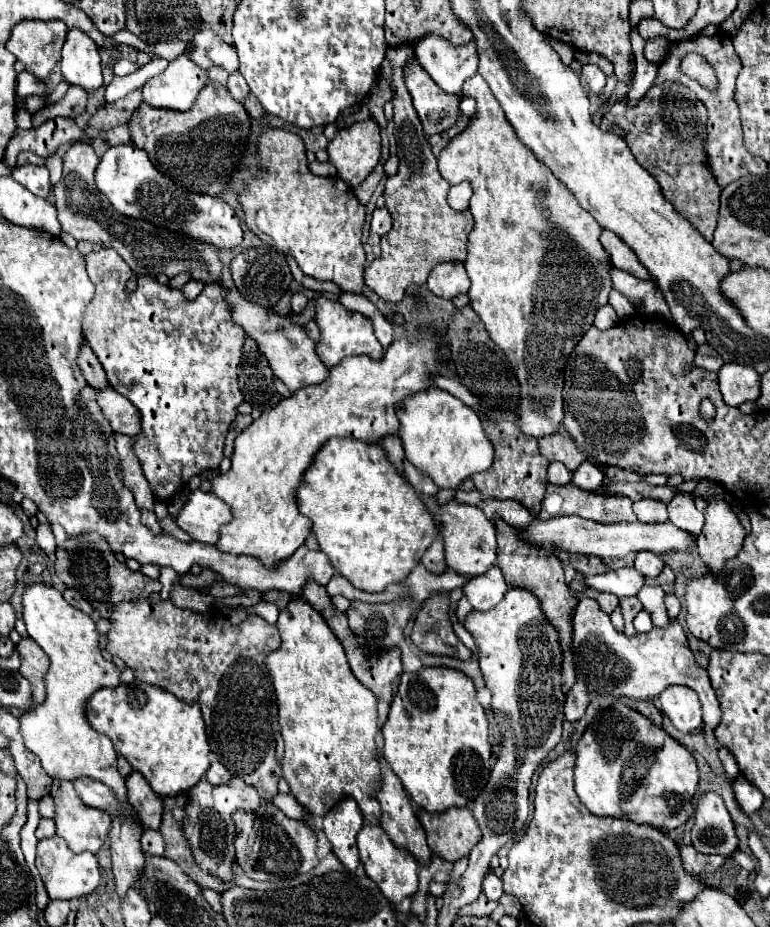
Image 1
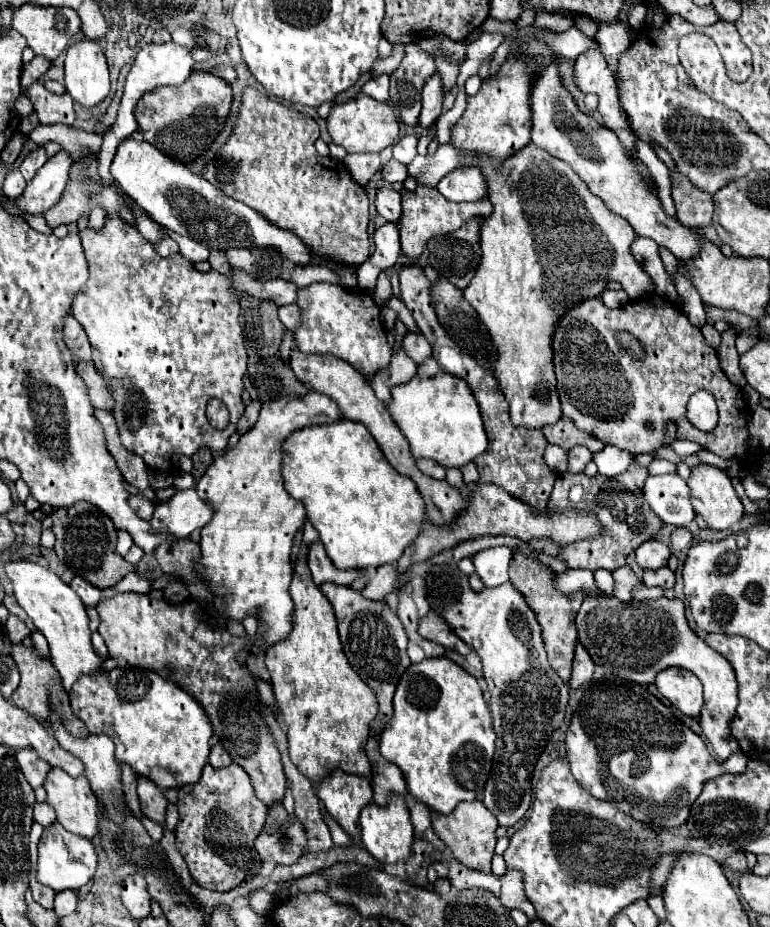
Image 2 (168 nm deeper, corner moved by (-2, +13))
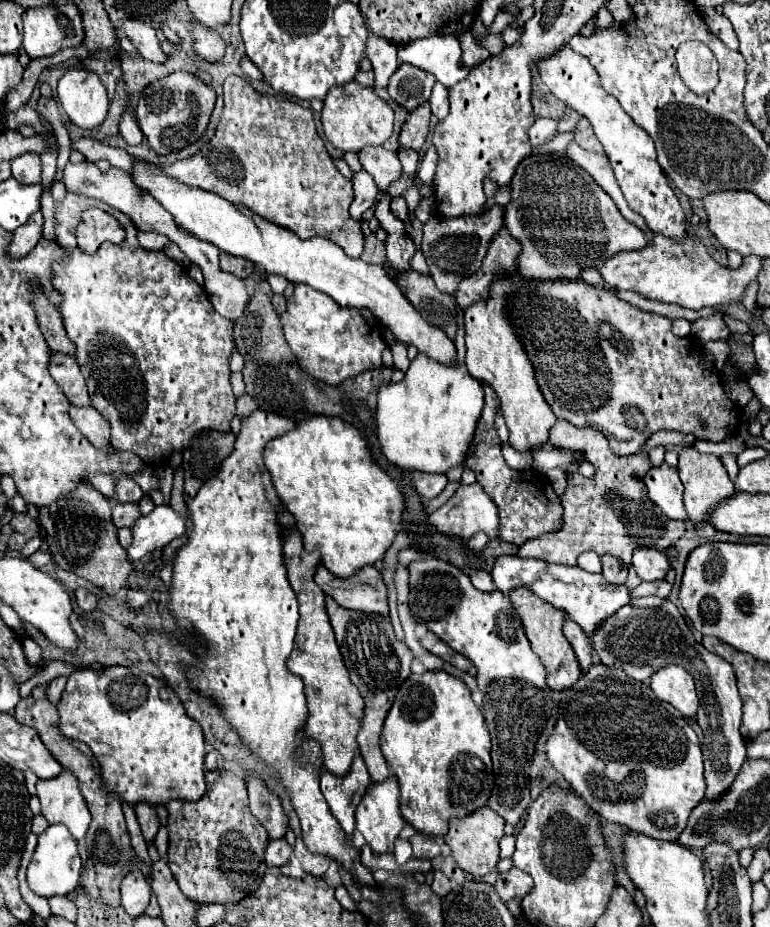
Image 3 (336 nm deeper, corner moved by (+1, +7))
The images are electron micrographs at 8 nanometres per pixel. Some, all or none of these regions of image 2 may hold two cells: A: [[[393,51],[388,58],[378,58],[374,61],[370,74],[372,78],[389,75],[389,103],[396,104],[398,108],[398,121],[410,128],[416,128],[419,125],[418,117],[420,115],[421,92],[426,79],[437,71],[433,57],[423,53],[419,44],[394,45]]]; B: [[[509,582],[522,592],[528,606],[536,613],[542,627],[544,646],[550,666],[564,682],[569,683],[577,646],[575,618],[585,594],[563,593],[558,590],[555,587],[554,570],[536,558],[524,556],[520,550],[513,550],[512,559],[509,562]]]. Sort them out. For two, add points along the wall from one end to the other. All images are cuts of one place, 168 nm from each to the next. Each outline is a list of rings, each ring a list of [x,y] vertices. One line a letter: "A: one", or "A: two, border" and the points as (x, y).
A: two, border (405, 45), (400, 63), (389, 75)
B: one

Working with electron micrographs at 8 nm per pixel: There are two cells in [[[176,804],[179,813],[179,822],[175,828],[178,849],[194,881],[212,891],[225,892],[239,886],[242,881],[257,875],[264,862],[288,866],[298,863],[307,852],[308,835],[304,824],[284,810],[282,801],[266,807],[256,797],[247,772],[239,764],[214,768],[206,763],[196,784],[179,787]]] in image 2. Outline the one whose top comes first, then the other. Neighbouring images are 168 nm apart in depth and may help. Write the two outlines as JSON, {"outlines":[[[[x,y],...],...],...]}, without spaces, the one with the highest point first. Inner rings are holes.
{"outlines":[[[[206,763],[196,784],[179,787],[176,804],[179,813],[175,828],[176,842],[194,881],[212,891],[225,892],[258,874],[263,863],[254,848],[254,839],[264,827],[268,807],[256,797],[247,772],[239,764],[214,768]]],[[[282,801],[268,807],[264,827],[254,839],[254,848],[262,863],[291,865],[307,852],[308,835],[304,824],[284,810]]]]}

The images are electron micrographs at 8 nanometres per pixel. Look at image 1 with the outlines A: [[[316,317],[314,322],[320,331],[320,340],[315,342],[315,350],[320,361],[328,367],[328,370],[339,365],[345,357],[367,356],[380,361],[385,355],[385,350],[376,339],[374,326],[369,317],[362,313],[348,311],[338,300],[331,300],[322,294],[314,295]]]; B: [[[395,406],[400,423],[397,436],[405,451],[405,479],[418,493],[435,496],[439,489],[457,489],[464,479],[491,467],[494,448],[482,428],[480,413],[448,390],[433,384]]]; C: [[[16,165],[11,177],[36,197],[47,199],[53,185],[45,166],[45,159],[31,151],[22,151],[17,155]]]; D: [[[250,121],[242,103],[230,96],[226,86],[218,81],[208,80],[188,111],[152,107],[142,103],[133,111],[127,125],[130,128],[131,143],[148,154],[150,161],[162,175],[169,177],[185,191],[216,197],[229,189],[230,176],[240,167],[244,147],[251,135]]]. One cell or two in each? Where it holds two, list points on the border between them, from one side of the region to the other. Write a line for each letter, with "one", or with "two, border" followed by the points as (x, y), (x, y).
A: one
B: two, border (405, 460), (408, 460), (421, 472), (427, 474), (439, 488)
C: two, border (17, 166), (26, 163), (44, 166)
D: one

